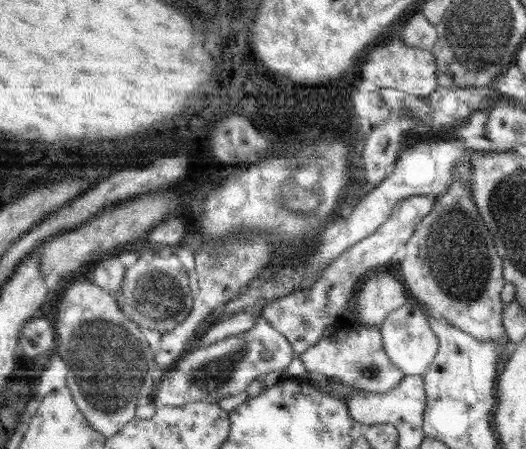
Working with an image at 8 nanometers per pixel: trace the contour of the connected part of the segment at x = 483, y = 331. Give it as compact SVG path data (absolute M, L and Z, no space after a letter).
M458 160L448 190L434 198L432 210L416 225L405 244L406 256L398 267L412 302L428 315L450 322L482 342L507 344L500 298L507 283L502 275L502 258L495 249L494 236L472 200L470 175L472 164Z

